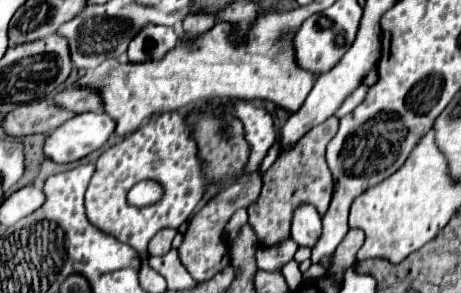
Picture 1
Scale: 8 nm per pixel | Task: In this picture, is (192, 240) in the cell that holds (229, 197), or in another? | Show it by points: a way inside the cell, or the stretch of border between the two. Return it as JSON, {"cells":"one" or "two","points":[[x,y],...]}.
{"cells":"one","points":[[209,233]]}

